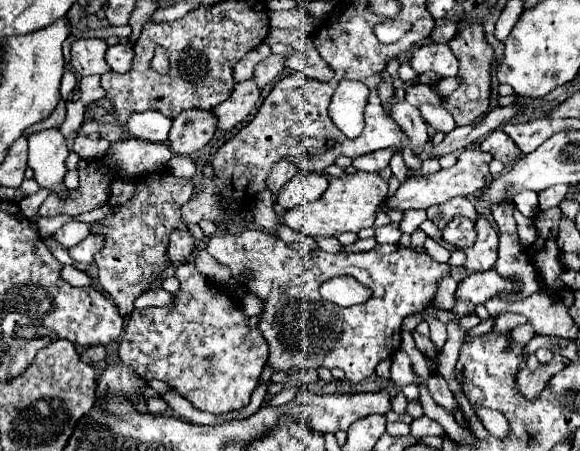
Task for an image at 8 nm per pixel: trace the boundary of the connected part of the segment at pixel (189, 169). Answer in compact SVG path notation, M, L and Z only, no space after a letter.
M177 155L168 162L168 169L175 176L186 179L190 179L196 172L196 166L189 157Z

